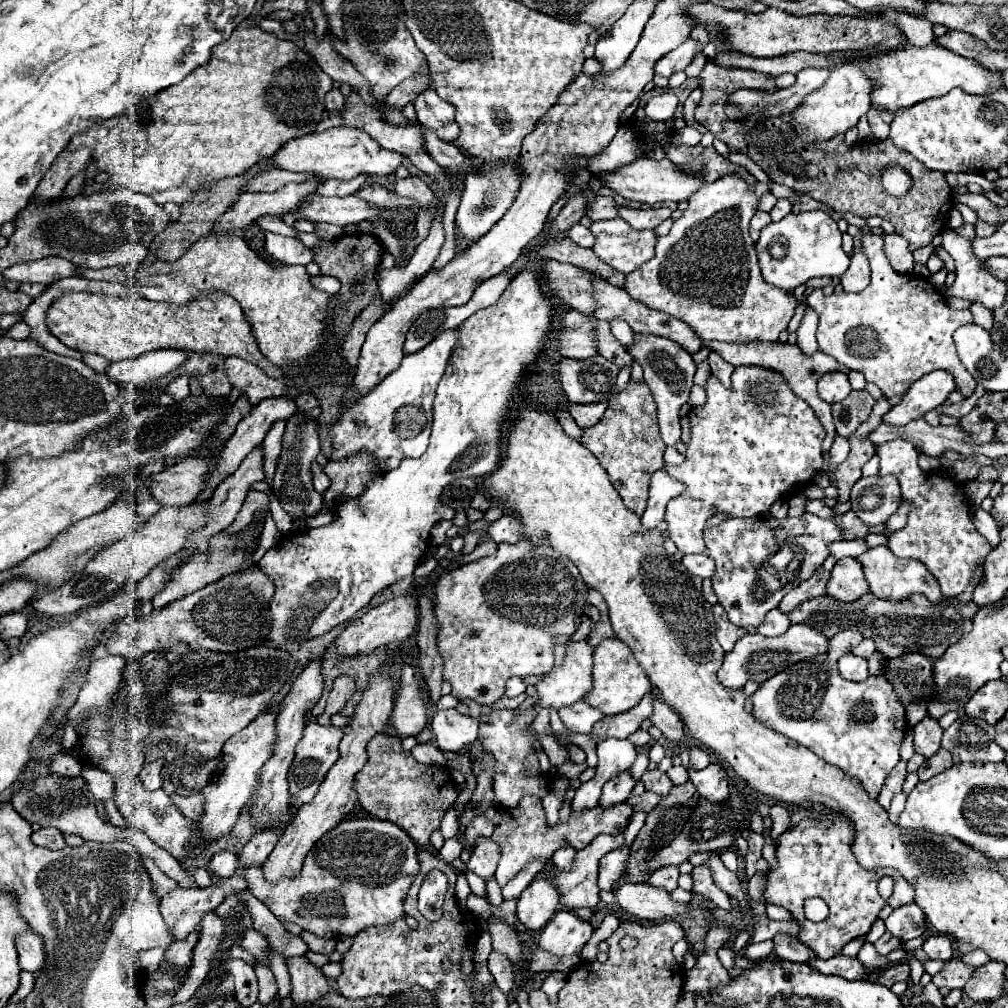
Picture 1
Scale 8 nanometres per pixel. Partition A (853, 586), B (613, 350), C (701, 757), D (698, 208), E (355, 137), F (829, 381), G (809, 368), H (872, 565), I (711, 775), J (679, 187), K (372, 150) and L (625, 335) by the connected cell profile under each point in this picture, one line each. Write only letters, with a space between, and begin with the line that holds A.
A
B
C
D
E K
F
G
H
I
J
L

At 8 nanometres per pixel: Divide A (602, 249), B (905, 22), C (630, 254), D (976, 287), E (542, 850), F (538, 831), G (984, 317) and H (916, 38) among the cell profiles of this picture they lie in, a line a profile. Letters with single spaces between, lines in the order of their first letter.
A C
B H
D
E F
G

